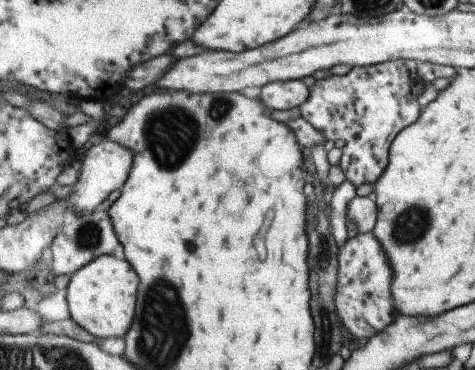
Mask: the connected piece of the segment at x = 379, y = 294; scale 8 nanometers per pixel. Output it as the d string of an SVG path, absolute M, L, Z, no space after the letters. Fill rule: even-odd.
M371 231L358 233L344 241L336 251L336 283L334 283L334 309L340 323L350 335L360 339L370 339L380 329L384 329L395 318L390 297L392 271L386 263L386 255Z

